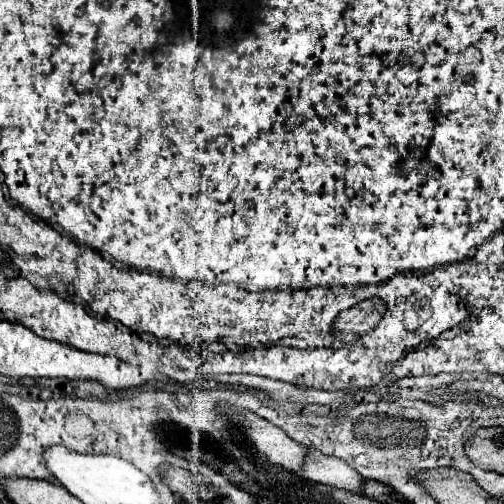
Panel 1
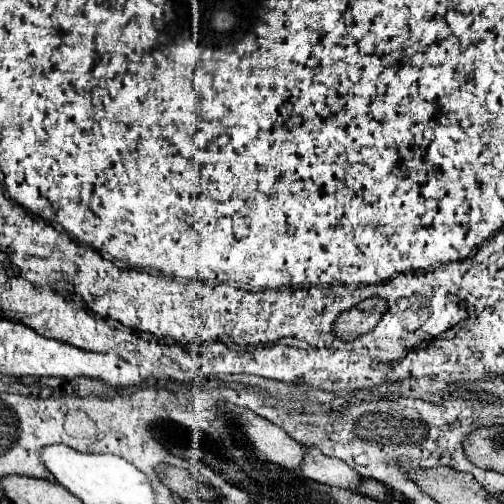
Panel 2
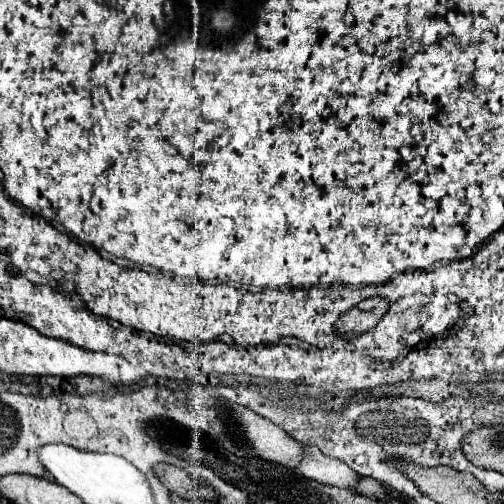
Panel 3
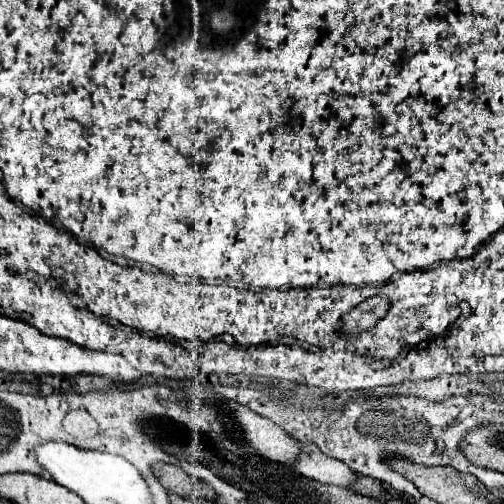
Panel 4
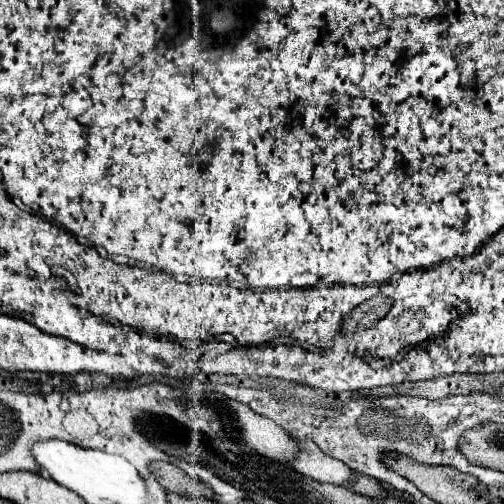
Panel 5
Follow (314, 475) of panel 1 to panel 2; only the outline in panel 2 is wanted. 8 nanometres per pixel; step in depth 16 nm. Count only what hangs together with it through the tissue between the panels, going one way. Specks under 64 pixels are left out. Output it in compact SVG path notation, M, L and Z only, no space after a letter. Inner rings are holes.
M306 446L300 470L310 480L336 488L346 488L346 490L356 490L362 478L346 462L324 456L316 446Z

